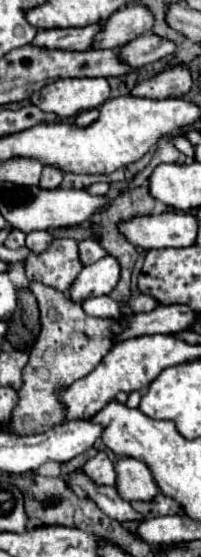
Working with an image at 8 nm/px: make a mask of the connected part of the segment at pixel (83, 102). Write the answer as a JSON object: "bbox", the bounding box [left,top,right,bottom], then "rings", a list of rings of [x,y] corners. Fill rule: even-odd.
{"bbox":[31,77,109,117],"rings":[[[103,77],[93,79],[59,79],[39,89],[31,101],[41,111],[59,117],[75,117],[81,111],[95,109],[109,99],[109,83]]]}

